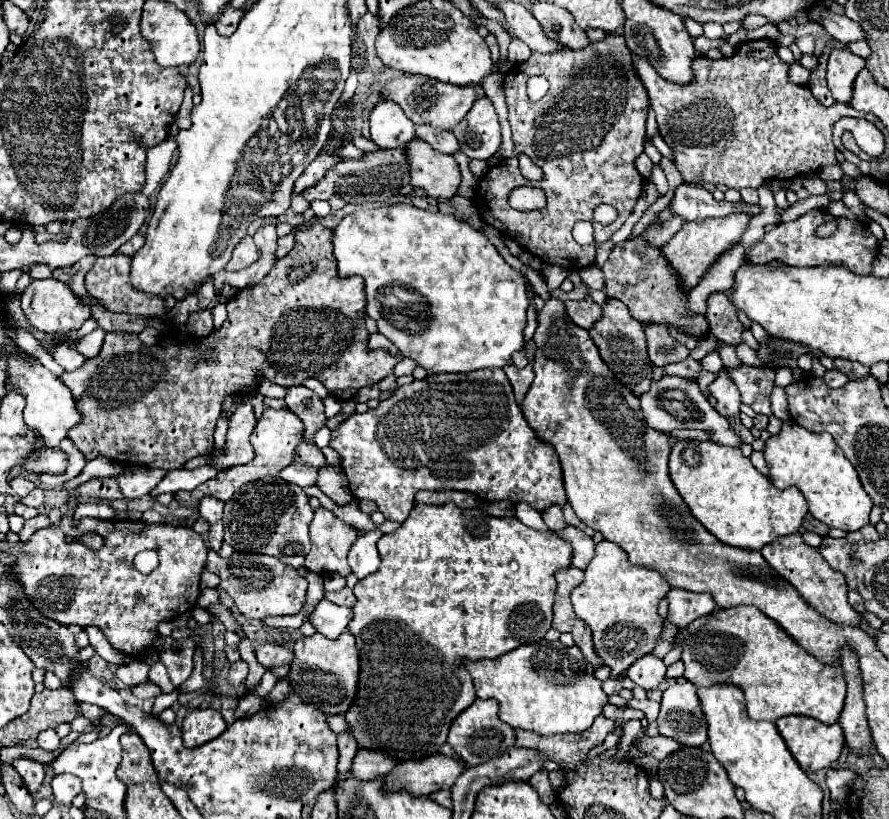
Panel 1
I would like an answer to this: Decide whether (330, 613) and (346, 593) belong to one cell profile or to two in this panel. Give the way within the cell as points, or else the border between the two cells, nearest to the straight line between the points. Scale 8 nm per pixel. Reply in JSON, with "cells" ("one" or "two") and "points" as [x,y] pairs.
{"cells":"two","points":[[324,599],[329,600],[330,602],[337,604],[338,606],[353,607]]}

